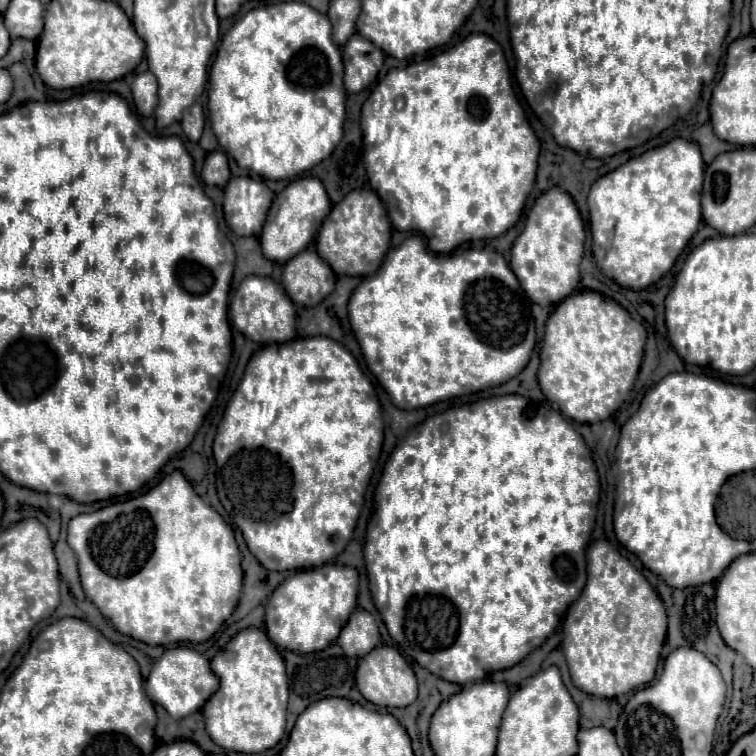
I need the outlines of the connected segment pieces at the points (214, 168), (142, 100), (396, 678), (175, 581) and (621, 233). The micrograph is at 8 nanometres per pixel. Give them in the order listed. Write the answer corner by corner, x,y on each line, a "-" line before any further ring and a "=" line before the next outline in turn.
219,150
209,152
207,158
205,158
205,164
203,164
203,170
201,170
203,182
209,184
209,186
223,188
229,182
229,176
231,176
231,172
229,172
227,156
=
143,72
143,74
137,74
133,78
133,84
131,84
131,90
133,90
133,100
135,100
135,106
137,110
143,114
143,116
151,116
159,98
157,98
157,80
151,72
=
379,646
359,660
355,682
359,692
377,706
409,706
417,698
417,678
409,662
393,646
=
179,470
165,476
143,496
75,516
69,522
67,542
77,554
79,576
87,598
121,634
133,636
151,646
179,642
199,644
209,640
233,614
241,596
241,552
233,530
213,506
205,504
195,494
193,486
=
675,138
665,146
631,158
617,170
601,176
589,190
589,224
593,236
593,256
599,270
619,286
643,290
671,270
683,248
689,244
701,222
701,188
705,162
699,146
685,138

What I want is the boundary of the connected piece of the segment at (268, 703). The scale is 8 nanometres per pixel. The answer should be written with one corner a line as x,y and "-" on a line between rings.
247,628
229,640
229,644
211,660
221,686
203,708
207,734
225,748
243,754
255,754
273,748
285,732
287,712
287,674
285,662
263,630

